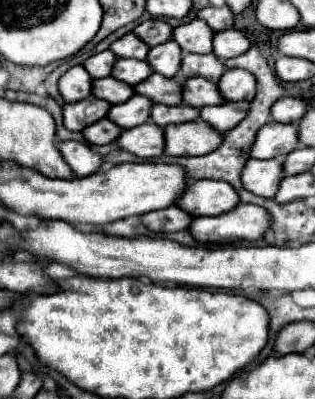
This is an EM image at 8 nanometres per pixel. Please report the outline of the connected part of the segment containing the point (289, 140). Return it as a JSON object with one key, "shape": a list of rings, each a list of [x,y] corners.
{"shape":[[[266,124],[258,130],[250,148],[252,158],[276,158],[286,156],[298,146],[298,130],[294,124]]]}

